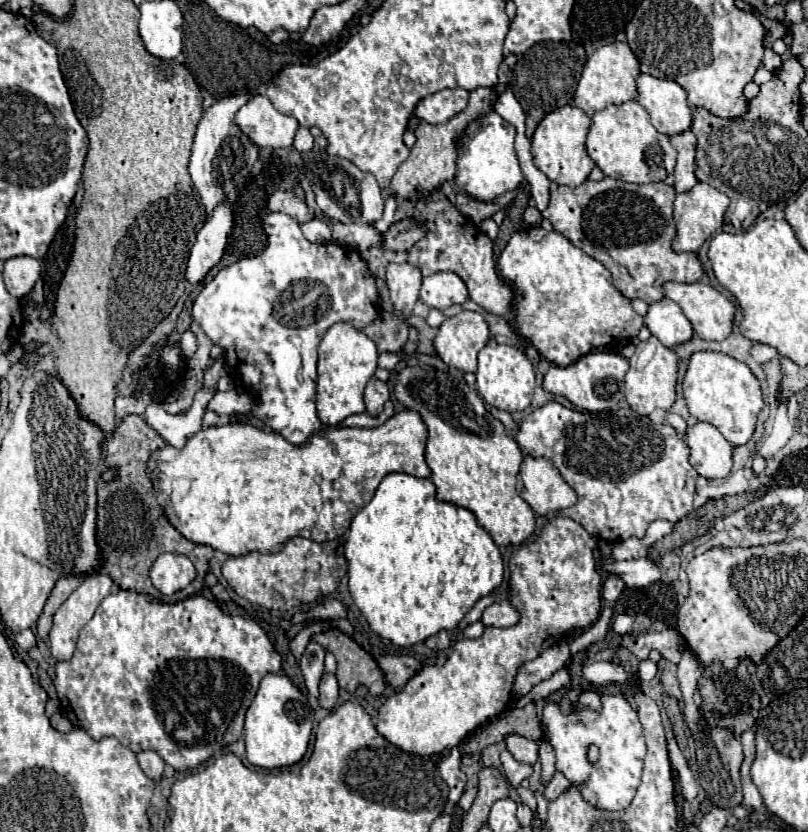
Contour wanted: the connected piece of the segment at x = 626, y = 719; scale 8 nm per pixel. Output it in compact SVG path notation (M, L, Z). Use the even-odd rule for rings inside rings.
M618 693L618 695L602 695L602 711L582 711L582 713L570 713L562 715L556 703L546 703L544 707L544 717L542 723L546 725L546 739L554 745L556 751L556 769L566 775L566 779L574 785L582 785L582 795L588 803L594 803L594 807L618 811L626 809L630 801L636 795L636 789L640 785L640 775L642 775L642 763L646 755L646 745L644 745L644 735L642 735L642 725L638 721L636 711L630 707L630 703ZM594 743L600 747L600 761L590 765L586 759L588 745Z

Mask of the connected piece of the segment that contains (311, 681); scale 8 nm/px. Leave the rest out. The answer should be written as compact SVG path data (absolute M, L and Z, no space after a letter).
M308 643L302 659L300 659L300 669L308 687L308 693L312 697L318 697L318 685L320 677L324 673L324 651L318 647L318 643Z

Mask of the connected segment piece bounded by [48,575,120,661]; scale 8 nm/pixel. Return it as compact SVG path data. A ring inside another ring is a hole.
M92 575L90 579L86 579L78 589L72 591L72 595L56 609L54 613L54 623L52 629L48 633L50 637L50 651L52 657L58 661L70 661L72 653L76 651L76 639L78 639L78 631L92 619L96 607L100 605L100 601L110 595L110 593L118 593L120 587L108 577L108 575Z

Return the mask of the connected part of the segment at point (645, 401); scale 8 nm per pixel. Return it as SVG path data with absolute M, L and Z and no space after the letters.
M656 337L642 341L636 353L630 357L630 369L626 373L626 401L638 415L650 415L654 409L668 411L676 401L676 379L678 379L678 357L672 349L664 347Z

